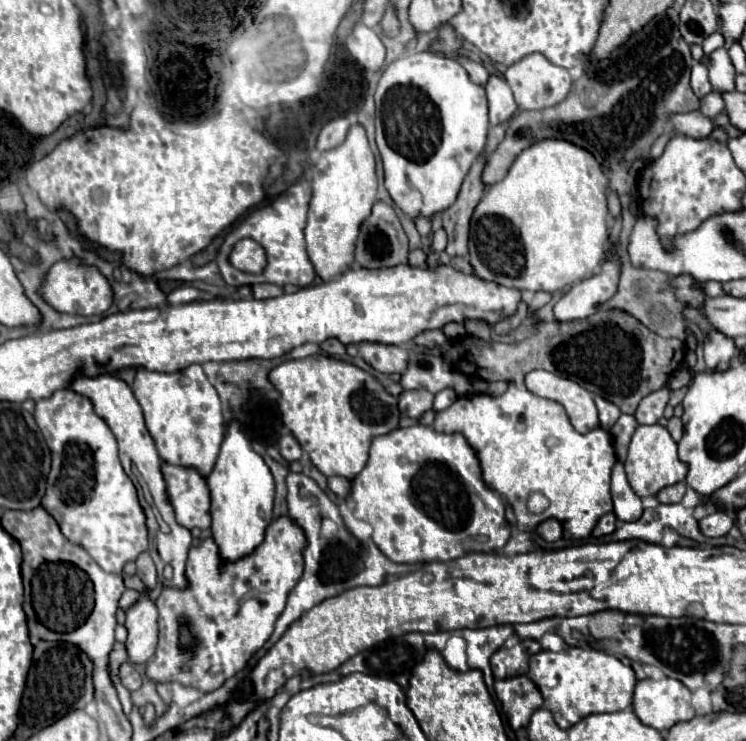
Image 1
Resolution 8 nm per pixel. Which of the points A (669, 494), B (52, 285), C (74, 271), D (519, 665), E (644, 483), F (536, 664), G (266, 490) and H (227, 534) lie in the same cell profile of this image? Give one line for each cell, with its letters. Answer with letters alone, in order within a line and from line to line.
A
B C
D
E
F
G H

